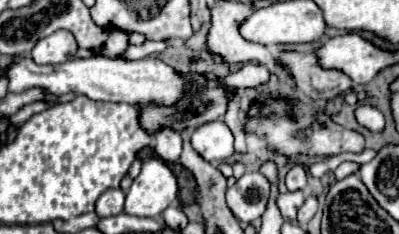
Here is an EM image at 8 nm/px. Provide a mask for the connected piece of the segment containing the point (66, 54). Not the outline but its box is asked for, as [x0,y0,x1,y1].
[32,30,78,64]

